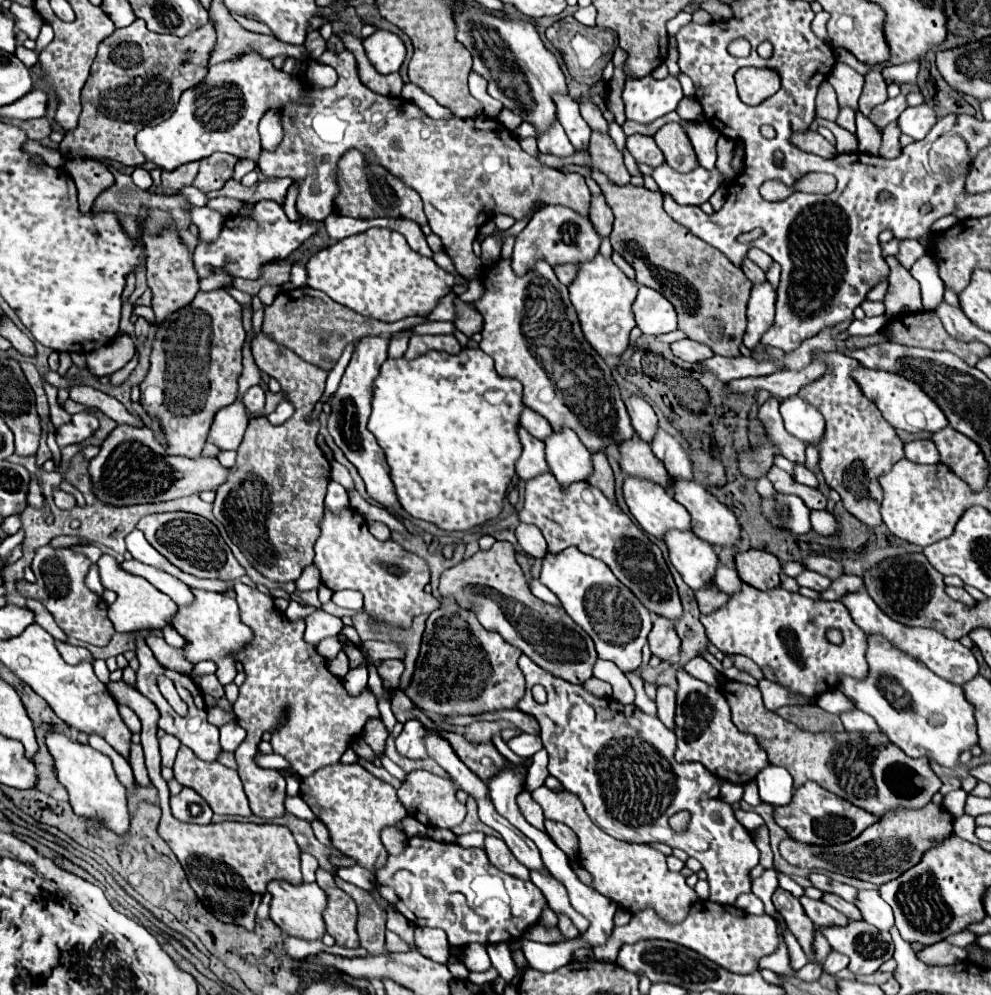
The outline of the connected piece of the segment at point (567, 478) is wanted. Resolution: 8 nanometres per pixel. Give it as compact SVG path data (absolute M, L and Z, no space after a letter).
M564 427L562 433L554 433L544 443L546 461L560 487L568 489L576 481L588 481L588 475L594 471L592 453L584 447L584 443L580 443L572 429Z

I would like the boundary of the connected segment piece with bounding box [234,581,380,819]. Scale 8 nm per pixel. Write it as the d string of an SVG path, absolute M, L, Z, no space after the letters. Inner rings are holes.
M242 581L234 583L234 591L242 621L254 631L254 641L238 653L238 659L244 663L246 681L242 683L242 693L234 703L234 713L238 725L246 729L247 735L234 757L252 813L264 819L274 819L286 813L286 781L278 771L262 769L255 763L258 743L264 731L272 733L270 745L274 753L282 755L300 777L308 777L320 767L340 763L352 737L358 737L364 723L380 713L372 691L366 689L358 697L350 697L346 693L342 679L328 671L326 659L316 651L316 647L310 647L302 639L304 621L286 619L286 615L272 605L274 601L268 595L244 585ZM270 777L274 777L274 787L268 785Z

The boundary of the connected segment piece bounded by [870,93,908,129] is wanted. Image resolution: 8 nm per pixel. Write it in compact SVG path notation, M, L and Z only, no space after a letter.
M900 93L898 97L888 99L888 101L880 103L880 105L876 105L876 107L872 109L872 113L870 113L870 119L872 119L872 123L874 123L876 127L884 129L888 123L896 121L896 117L898 117L906 107L908 107L908 105L906 105L906 99L904 99L904 95Z

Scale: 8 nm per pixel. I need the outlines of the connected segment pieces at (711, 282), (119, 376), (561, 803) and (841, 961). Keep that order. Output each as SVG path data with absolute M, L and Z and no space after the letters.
M592 167L592 179L598 181L602 187L602 193L606 197L606 203L614 211L614 229L610 233L610 243L616 253L620 253L636 271L636 279L640 285L648 285L650 289L656 289L662 293L678 313L678 329L686 333L688 339L708 345L716 355L724 357L742 357L740 345L746 331L746 303L752 289L752 283L744 275L744 271L730 263L728 257L724 257L718 249L704 243L696 235L692 235L684 225L676 223L662 207L662 195L654 193L646 187L634 187L634 185L614 185L608 183L608 179Z
M136 349L134 359L132 359L132 361L130 361L130 363L128 363L128 365L126 365L124 369L120 369L120 371L116 371L116 373L114 373L112 377L110 377L110 383L112 383L112 385L122 385L122 383L124 383L124 381L128 379L128 375L132 373L132 369L134 369L134 367L136 367L138 364L138 356L139 356L139 352Z
M542 785L532 791L532 797L544 809L546 819L566 823L574 829L580 839L580 865L594 875L594 887L598 893L606 895L630 913L652 909L656 915L660 915L660 919L676 923L676 873L668 871L666 855L654 851L650 845L636 845L610 837L600 827L596 827L592 819L588 819L584 805L570 791L556 793Z
M832 951L832 953L828 955L828 959L824 961L822 969L824 969L826 973L830 973L830 975L836 975L838 971L846 969L846 965L848 965L848 957L846 957L846 955L842 955L842 953Z

